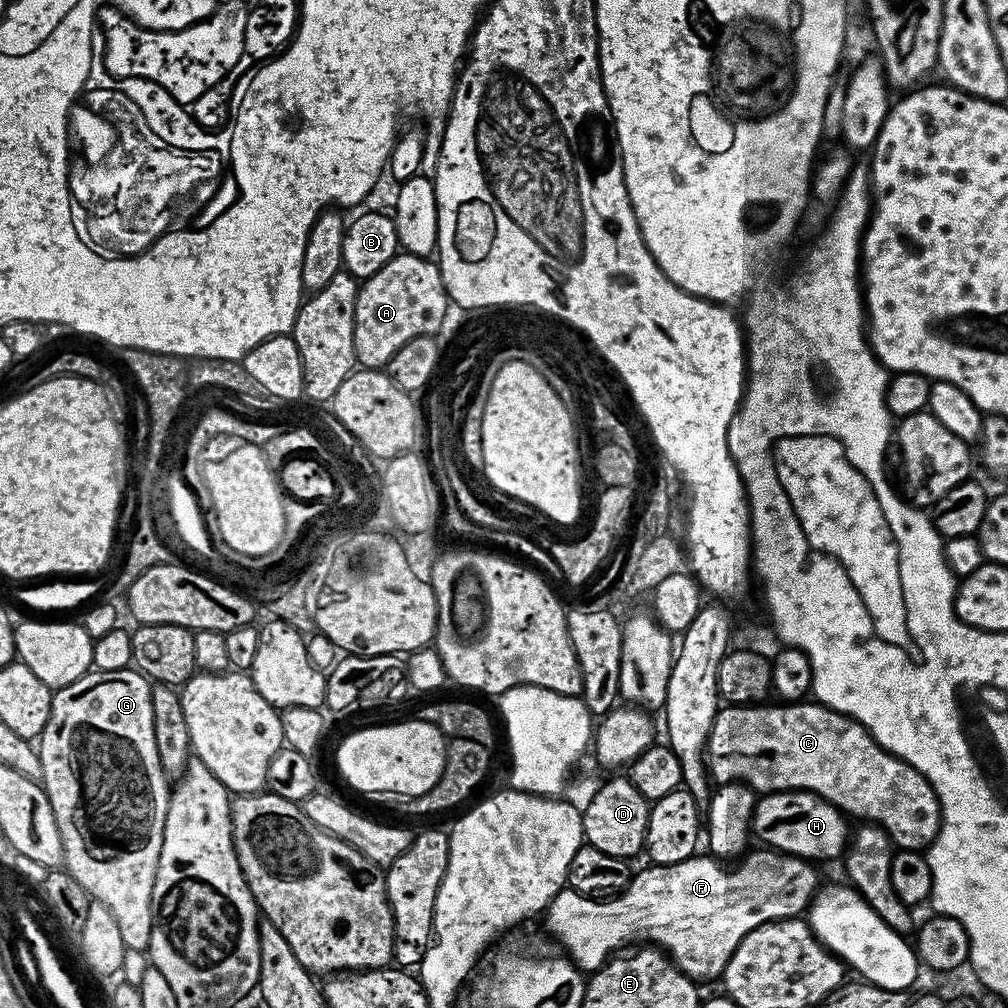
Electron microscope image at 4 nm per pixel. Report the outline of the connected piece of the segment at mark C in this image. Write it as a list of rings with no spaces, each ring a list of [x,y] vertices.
[[[819,702],[775,703],[767,706],[724,706],[717,711],[706,747],[707,774],[717,785],[739,782],[756,794],[798,792],[815,786],[825,800],[836,802],[843,788],[860,783],[857,810],[868,811],[867,819],[883,828],[901,849],[912,850],[920,846],[916,844],[925,843],[924,832],[920,828],[925,828],[929,834],[939,829],[940,804],[930,782],[921,772],[914,770],[914,766],[885,750],[859,719],[835,712]]]

